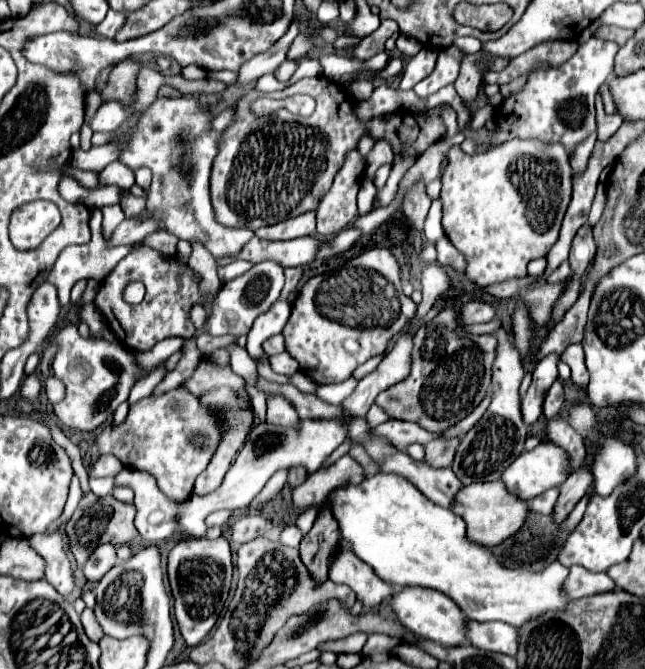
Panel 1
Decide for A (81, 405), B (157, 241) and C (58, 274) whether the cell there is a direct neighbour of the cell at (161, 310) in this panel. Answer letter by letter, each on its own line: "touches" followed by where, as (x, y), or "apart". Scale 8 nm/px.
A: touches (124, 345)
B: touches (156, 249)
C: touches (108, 274)

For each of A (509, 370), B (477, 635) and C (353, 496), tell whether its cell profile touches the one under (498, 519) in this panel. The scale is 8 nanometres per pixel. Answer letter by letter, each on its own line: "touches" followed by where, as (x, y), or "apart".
A: touches (482, 481)
B: apart
C: touches (466, 532)

